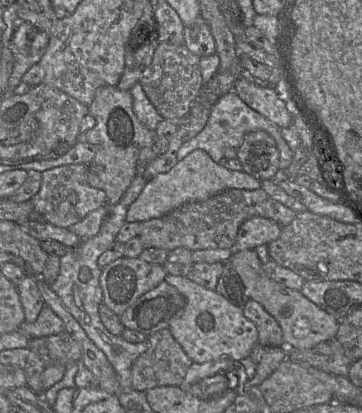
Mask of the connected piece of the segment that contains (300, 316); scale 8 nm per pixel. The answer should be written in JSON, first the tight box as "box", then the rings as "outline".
{"box":[229,249,339,350],"outline":[[[255,249],[234,250],[229,262],[241,278],[250,299],[260,303],[277,320],[287,348],[306,350],[335,338],[339,321],[305,297],[301,291],[288,288],[268,277]]]}

